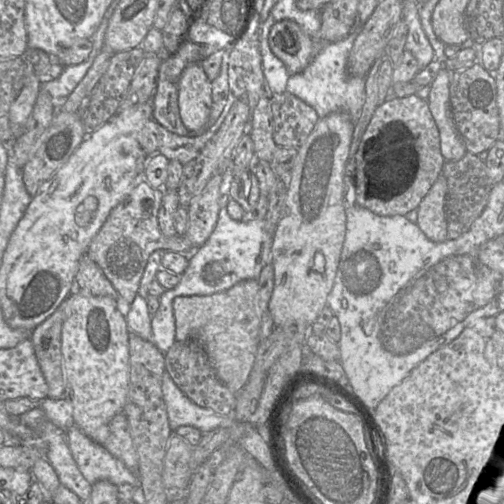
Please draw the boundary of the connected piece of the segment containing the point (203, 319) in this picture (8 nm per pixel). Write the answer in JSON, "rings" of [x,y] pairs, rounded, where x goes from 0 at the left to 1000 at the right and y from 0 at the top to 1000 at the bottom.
{"rings":[[[482,556],[456,573],[409,587],[355,587],[343,595],[347,673],[379,671],[403,687],[437,756],[460,778],[472,780],[490,760],[516,681],[514,567],[510,556]]]}

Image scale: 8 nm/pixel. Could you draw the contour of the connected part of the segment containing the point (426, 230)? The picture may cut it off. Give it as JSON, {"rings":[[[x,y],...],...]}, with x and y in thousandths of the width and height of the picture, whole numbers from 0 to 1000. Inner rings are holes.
{"rings":[[[873,345],[827,413],[827,446],[849,474],[863,482],[889,476],[883,429],[885,353]]]}

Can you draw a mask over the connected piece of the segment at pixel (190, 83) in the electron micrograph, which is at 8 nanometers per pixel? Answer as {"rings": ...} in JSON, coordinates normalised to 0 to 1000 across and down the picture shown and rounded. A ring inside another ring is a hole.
{"rings":[[[397,125],[373,129],[353,161],[353,210],[363,248],[391,262],[413,242],[421,210],[419,161]]]}

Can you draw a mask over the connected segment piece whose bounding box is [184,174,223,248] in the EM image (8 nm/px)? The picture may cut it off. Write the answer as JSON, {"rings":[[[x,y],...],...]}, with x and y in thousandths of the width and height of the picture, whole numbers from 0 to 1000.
{"rings":[[[438,345],[425,347],[373,411],[373,452],[365,468],[389,492],[415,474],[431,444],[440,357]]]}

